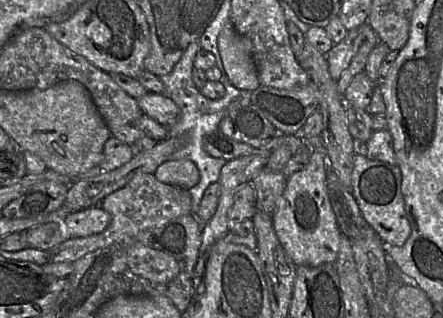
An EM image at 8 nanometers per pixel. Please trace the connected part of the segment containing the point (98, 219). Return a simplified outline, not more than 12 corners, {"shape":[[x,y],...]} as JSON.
{"shape":[[95,205],[62,220],[70,238],[104,231],[111,214]]}

